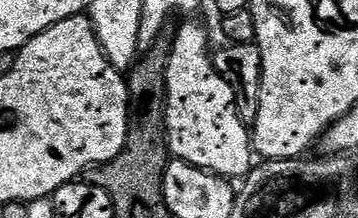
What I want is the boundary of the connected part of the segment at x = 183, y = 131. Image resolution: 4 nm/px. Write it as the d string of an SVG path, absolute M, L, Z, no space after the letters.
M188 19L184 26L172 37L172 54L168 57L168 151L175 160L185 161L208 173L216 173L229 179L243 179L254 168L254 146L249 126L240 118L236 108L236 96L226 83L226 79L214 67L210 49L208 53L208 33L196 19Z

